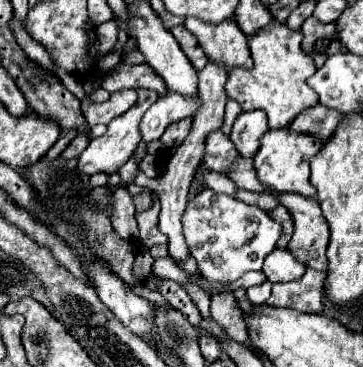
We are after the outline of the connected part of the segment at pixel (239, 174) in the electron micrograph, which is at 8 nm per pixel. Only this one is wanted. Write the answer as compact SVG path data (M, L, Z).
M239 158L239 162L235 164L235 168L231 168L229 178L243 190L251 190L251 192L273 192L271 188L263 186L257 176L255 176L255 168L253 168L253 160L251 158Z

